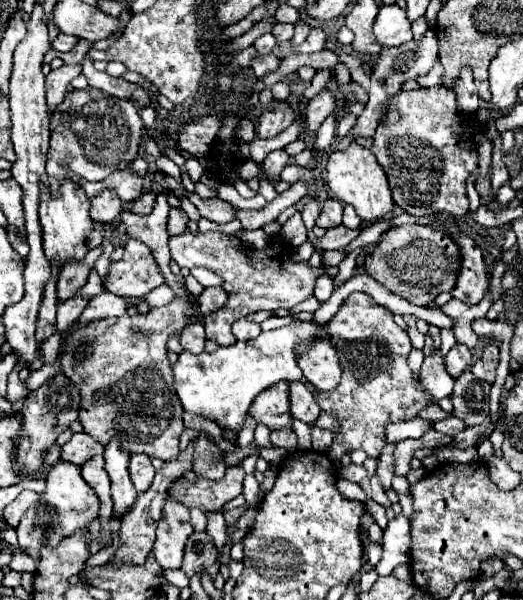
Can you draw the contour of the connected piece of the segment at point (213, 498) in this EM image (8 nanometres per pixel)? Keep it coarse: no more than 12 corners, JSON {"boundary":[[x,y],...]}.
{"boundary":[[242,465],[218,481],[182,477],[168,493],[188,509],[220,511],[242,493]]}

